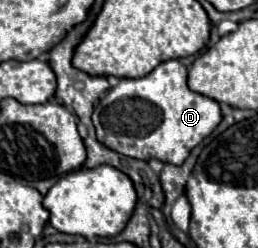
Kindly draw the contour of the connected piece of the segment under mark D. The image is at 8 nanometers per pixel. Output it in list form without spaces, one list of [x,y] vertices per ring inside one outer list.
[[[179,61],[159,63],[149,75],[139,79],[121,79],[93,113],[97,139],[103,145],[133,159],[159,159],[171,165],[183,165],[191,149],[209,137],[221,119],[215,99],[189,89],[187,69]]]

